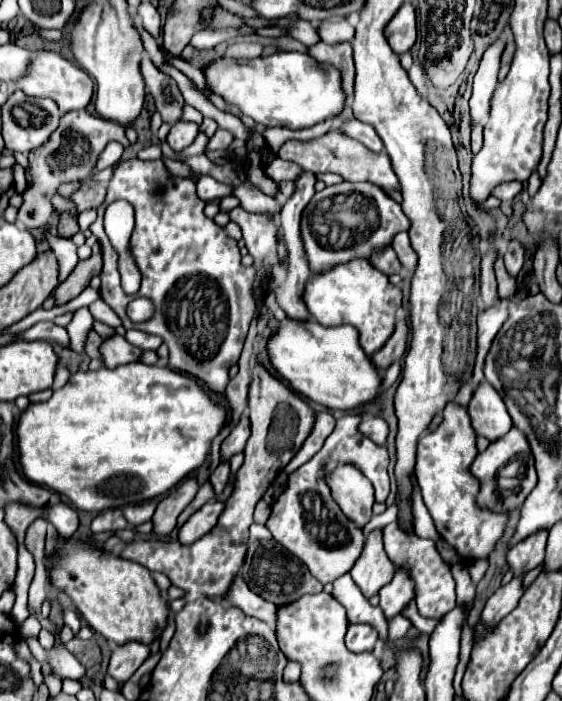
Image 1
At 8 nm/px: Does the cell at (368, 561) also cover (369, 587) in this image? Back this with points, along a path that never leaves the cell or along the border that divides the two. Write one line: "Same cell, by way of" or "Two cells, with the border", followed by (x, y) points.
Same cell, by way of (373, 576)

